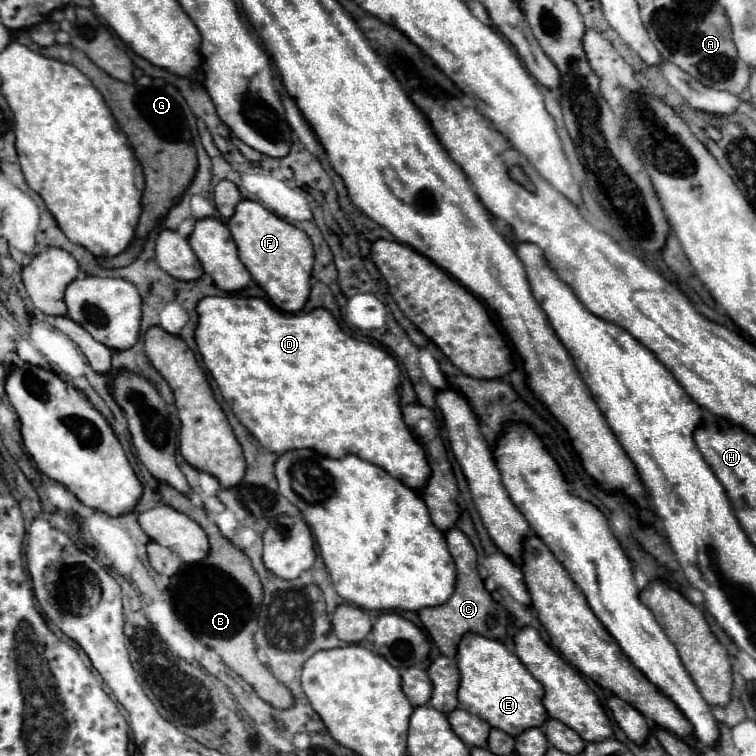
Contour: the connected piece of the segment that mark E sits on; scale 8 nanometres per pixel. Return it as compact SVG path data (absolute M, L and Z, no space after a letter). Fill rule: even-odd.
M468 632L458 644L456 662L460 670L458 706L462 710L480 716L492 728L500 728L510 736L516 736L524 728L540 728L548 720L546 708L542 706L542 684L502 642Z

